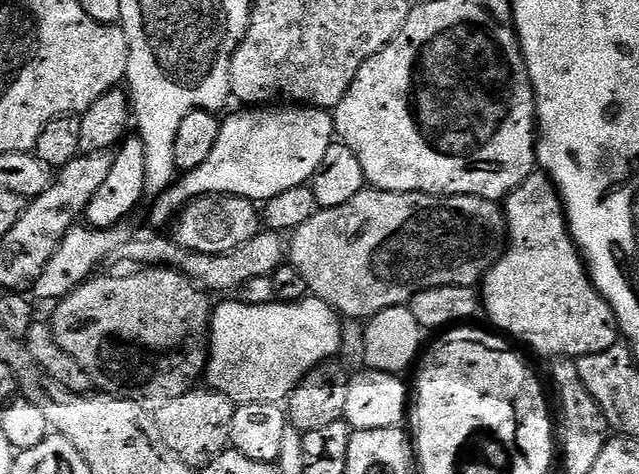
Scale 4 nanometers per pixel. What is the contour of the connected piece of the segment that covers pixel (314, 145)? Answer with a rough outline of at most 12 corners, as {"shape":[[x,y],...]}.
{"shape":[[247,108],[201,168],[150,203],[197,198],[262,204],[310,183],[336,137],[326,109]]}

